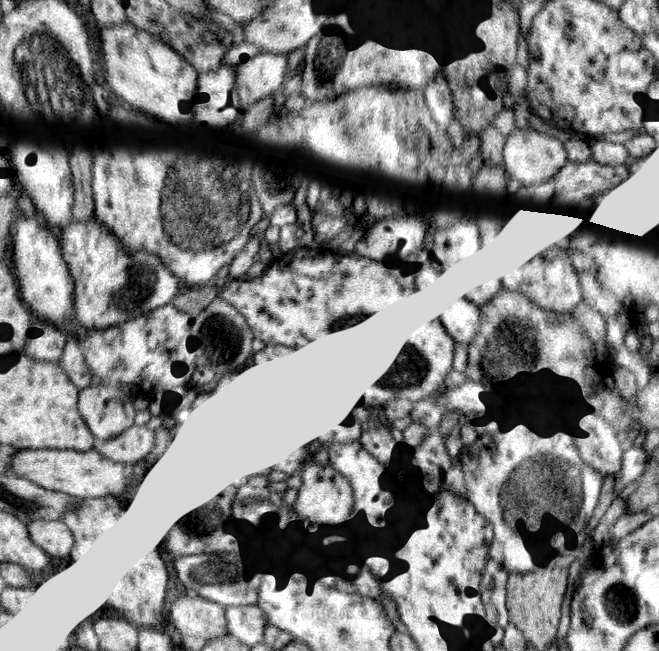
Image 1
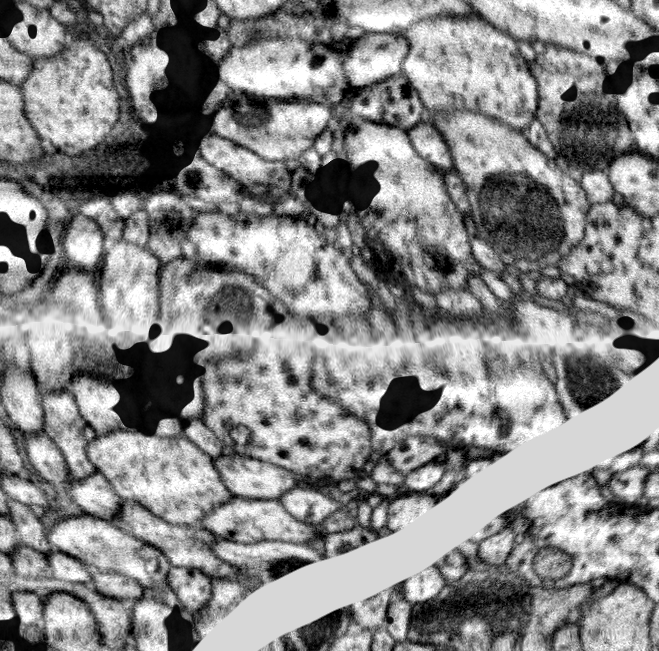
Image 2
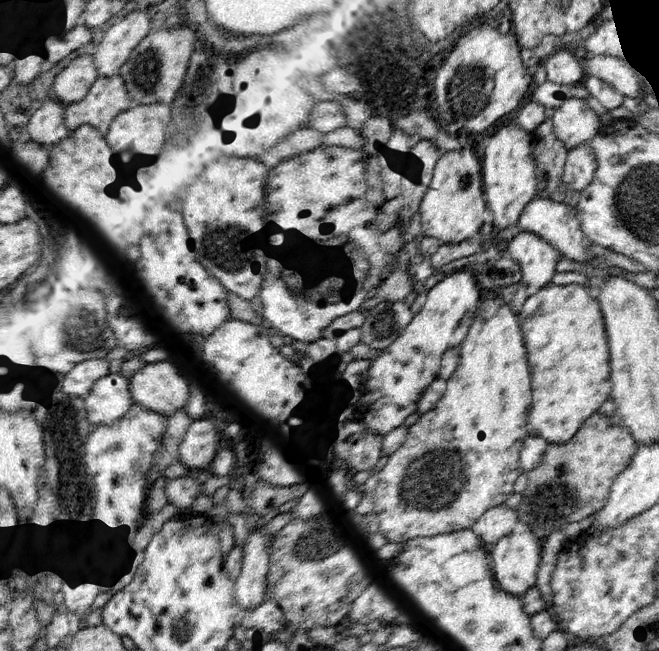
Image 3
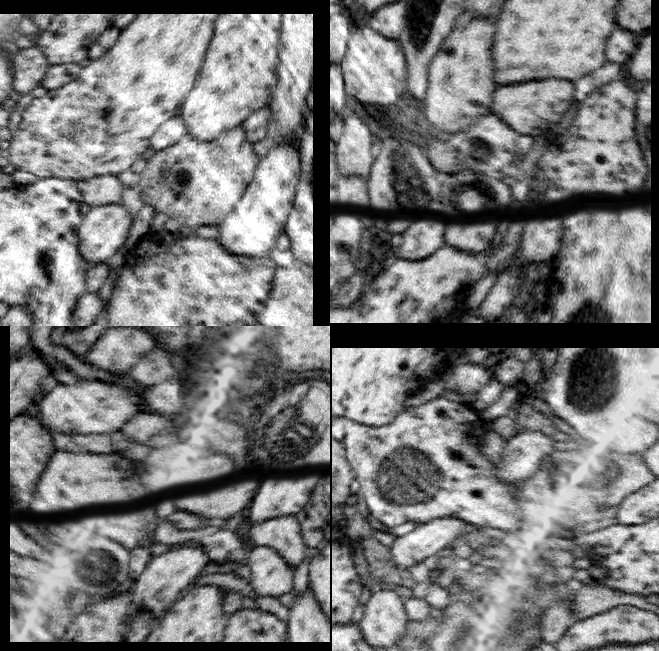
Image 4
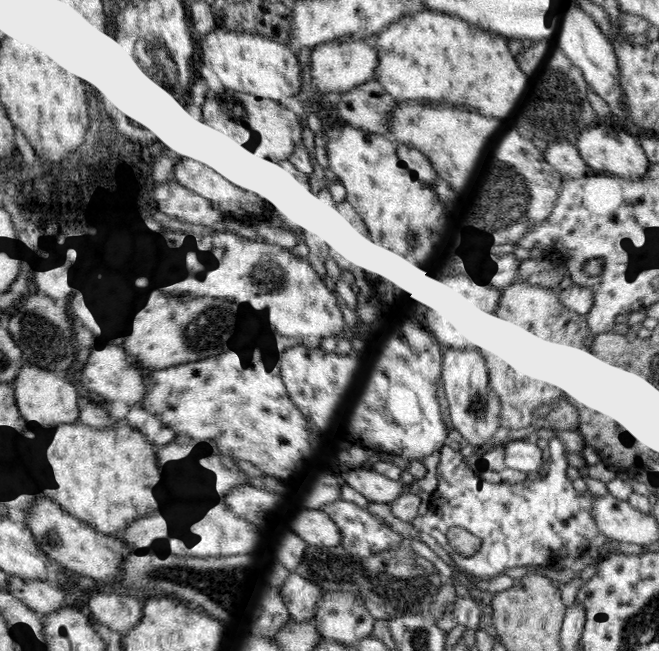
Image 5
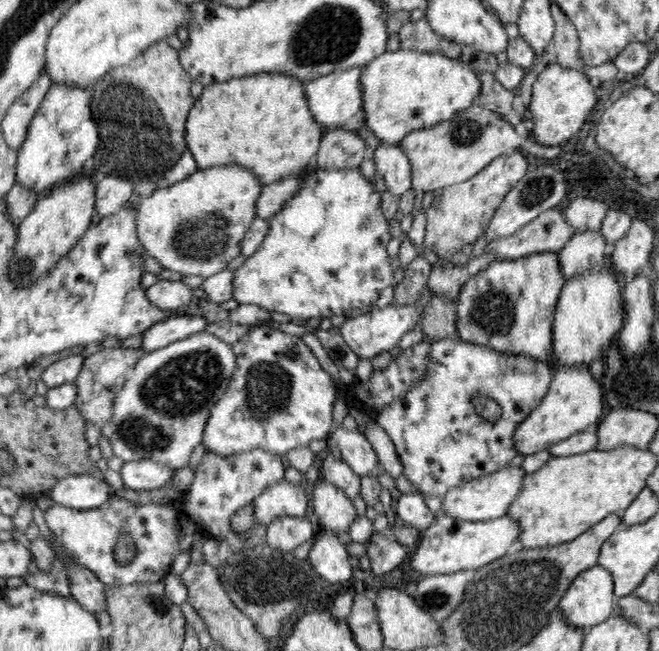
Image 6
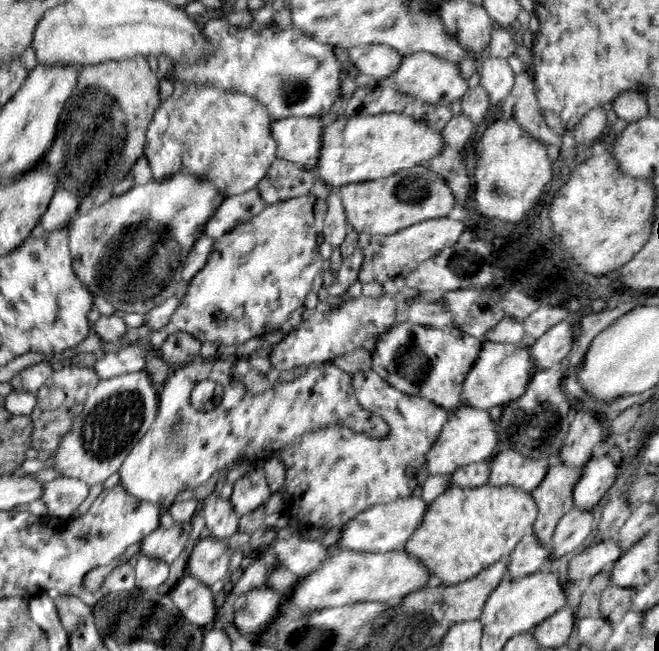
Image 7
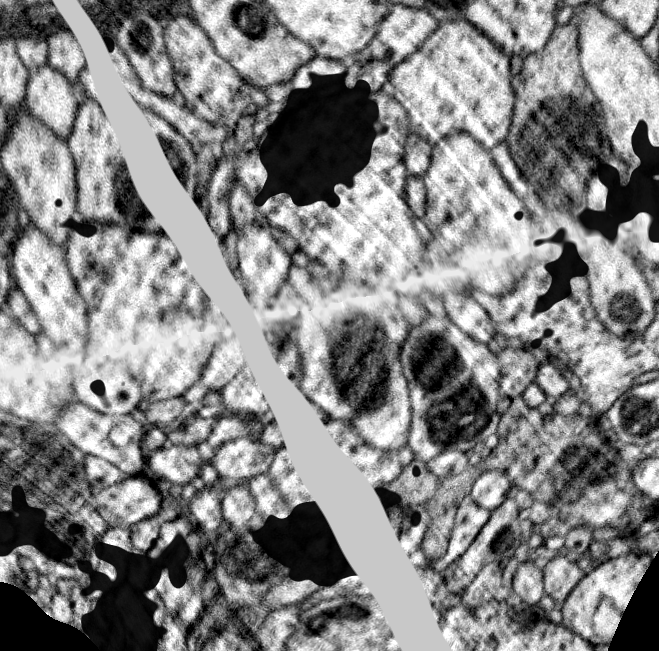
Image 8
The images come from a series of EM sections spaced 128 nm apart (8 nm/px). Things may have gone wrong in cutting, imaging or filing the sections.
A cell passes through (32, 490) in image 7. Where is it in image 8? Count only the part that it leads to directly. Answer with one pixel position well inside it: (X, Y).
(492, 491)

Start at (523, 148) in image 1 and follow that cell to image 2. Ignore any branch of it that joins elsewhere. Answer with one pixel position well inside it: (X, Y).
(645, 184)

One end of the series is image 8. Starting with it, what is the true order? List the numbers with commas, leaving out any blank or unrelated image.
8, 6, 7, 2, 5, 3, 4, 1

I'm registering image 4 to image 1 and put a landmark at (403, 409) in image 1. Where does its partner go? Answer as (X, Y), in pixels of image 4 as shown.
(551, 364)

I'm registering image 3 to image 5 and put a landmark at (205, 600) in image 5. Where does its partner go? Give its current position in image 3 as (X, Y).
(33, 273)

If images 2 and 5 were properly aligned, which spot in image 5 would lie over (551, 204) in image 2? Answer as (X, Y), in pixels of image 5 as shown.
(518, 180)

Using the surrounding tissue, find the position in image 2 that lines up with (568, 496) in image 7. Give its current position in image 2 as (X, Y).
(67, 440)

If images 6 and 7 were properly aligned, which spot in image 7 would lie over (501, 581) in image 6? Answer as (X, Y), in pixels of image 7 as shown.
(371, 625)

